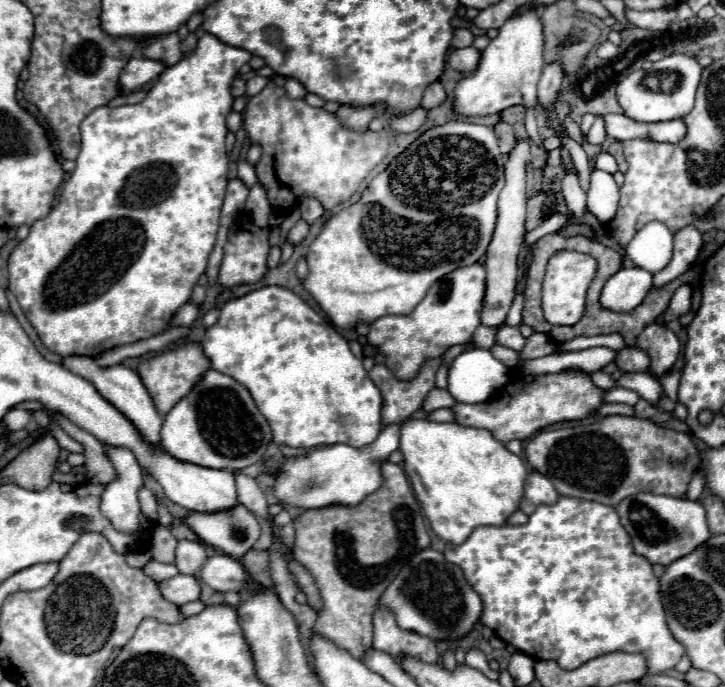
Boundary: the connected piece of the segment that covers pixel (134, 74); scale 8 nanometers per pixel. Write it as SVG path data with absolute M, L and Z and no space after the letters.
M134 56L128 60L120 74L120 88L122 90L134 90L142 88L144 84L152 82L156 76L162 74L166 64L162 60L150 60L144 56Z

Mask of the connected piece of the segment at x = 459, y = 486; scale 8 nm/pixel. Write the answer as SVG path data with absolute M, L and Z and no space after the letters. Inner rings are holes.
M412 418L400 426L403 469L432 530L446 542L462 544L478 526L504 526L524 496L526 466L488 430Z

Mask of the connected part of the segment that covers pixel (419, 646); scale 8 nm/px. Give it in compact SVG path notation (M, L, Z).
M376 610L374 616L374 648L388 652L396 662L406 656L418 658L426 664L436 664L440 660L436 644L414 632L404 632L396 626L394 616L388 610Z

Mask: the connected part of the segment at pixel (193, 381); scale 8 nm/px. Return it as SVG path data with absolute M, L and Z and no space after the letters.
M188 340L188 342L184 342L184 344L180 344L172 350L164 350L158 356L140 360L138 376L142 378L144 386L148 388L148 394L152 396L152 400L156 404L156 410L162 416L166 416L174 408L174 404L178 404L200 382L200 376L204 376L204 372L208 372L210 368L212 366L210 366L208 356L204 356L202 344Z

